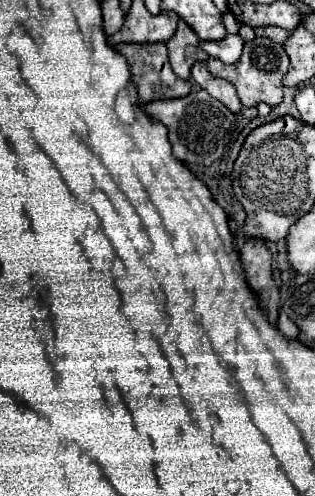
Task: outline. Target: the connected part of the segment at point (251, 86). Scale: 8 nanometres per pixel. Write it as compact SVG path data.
M256 37L254 41L244 43L244 51L242 51L242 57L238 59L238 63L224 65L220 59L210 57L208 71L216 77L230 81L236 87L238 97L244 107L256 107L260 101L266 101L268 105L278 105L284 95L282 79L288 73L288 55L280 43L274 43L266 37Z

